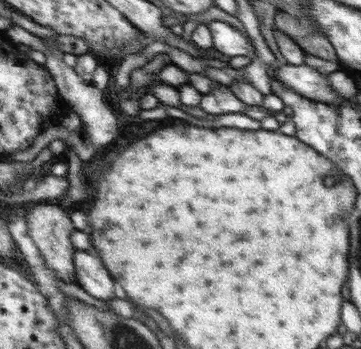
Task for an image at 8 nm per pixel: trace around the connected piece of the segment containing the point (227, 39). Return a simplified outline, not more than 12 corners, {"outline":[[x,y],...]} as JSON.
{"outline":[[218,20],[206,24],[211,47],[230,58],[255,51],[238,30]]}

